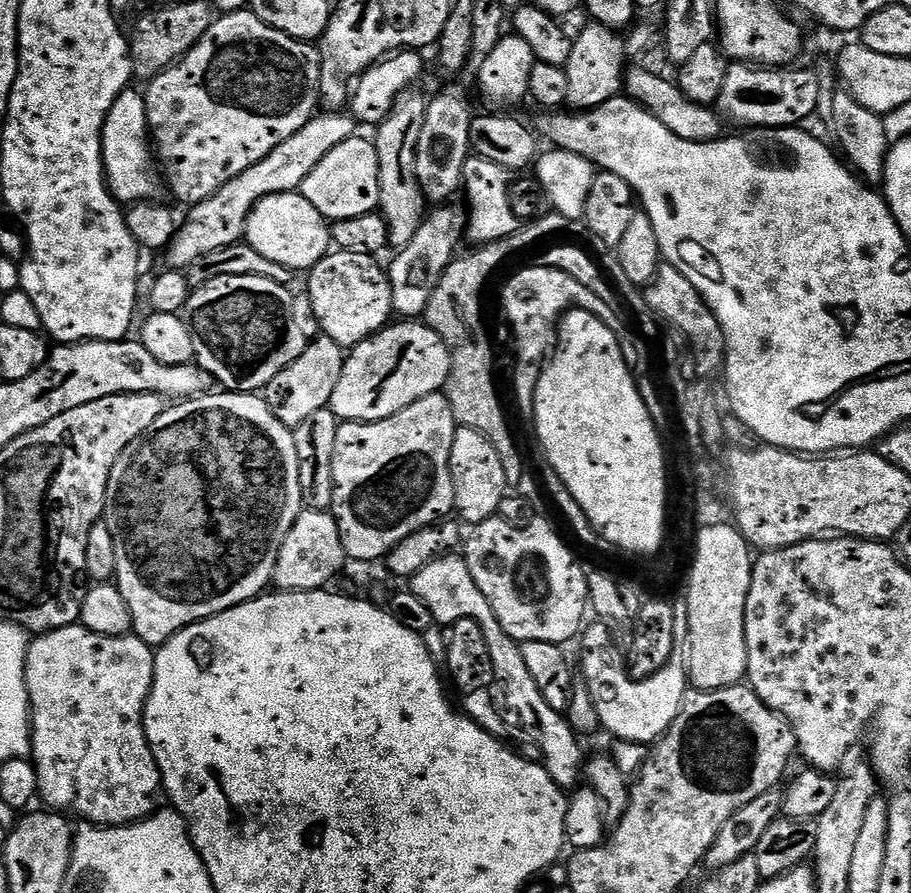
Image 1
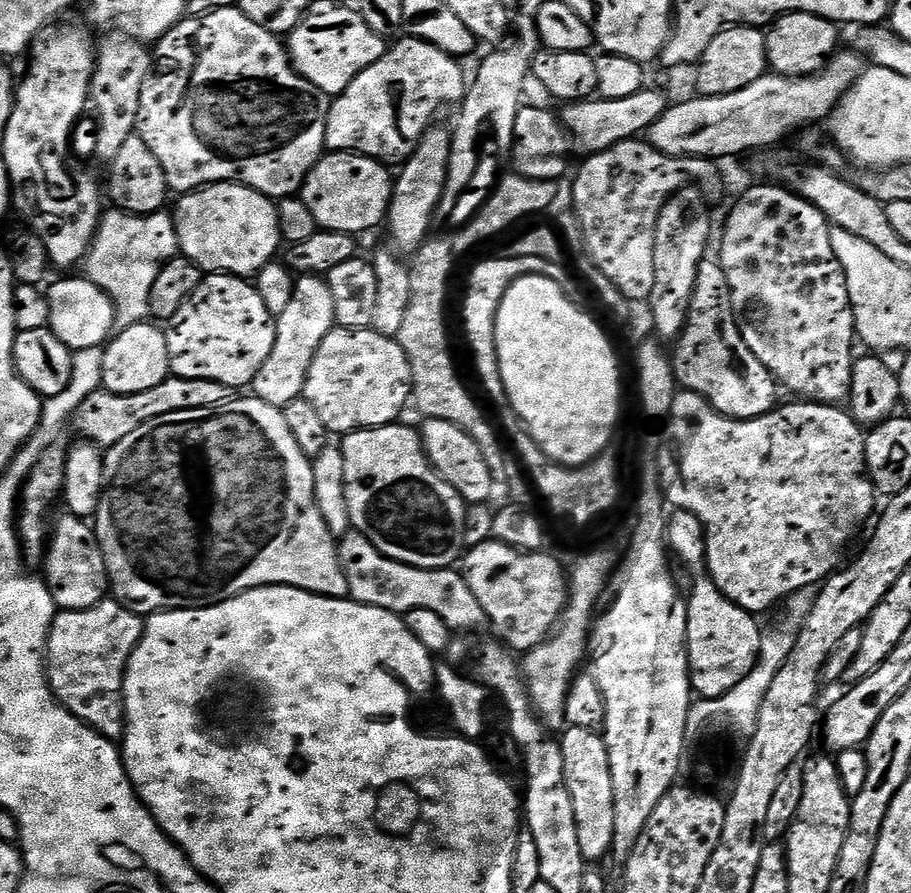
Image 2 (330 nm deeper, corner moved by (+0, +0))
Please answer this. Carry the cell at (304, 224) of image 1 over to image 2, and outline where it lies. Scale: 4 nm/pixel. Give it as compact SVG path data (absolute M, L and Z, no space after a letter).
M209 184L197 192L185 192L177 200L180 201L176 204L174 219L179 251L205 273L226 272L229 276L252 278L277 259L276 251L282 248L282 241L276 204L261 192L247 188L245 184Z

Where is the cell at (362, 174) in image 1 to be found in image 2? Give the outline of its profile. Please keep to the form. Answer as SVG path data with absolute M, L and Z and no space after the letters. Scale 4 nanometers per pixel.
M328 152L304 180L302 199L310 206L317 225L330 232L361 234L385 223L392 202L393 173L379 160L355 152Z

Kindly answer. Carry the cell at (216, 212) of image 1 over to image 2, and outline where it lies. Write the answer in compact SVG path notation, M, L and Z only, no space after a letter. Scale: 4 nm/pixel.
M405 35L397 39L396 44L387 49L374 66L366 66L341 96L335 97L329 103L326 118L325 149L328 152L355 152L361 156L369 156L371 160L379 160L385 165L403 165L409 156L414 154L418 142L429 128L433 127L436 115L447 104L459 105L463 101L466 91L466 76L464 68L457 57L438 50L438 46L430 46L430 42L422 42L418 38Z

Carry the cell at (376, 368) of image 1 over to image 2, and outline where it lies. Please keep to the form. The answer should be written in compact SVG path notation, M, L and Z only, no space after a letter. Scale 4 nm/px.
M333 328L330 334L318 346L318 354L310 366L310 374L306 378L303 399L318 410L322 422L329 433L347 434L357 428L380 428L383 424L391 424L404 407L409 407L412 395L412 371L410 362L402 350L399 339L383 336L371 330L358 328Z

